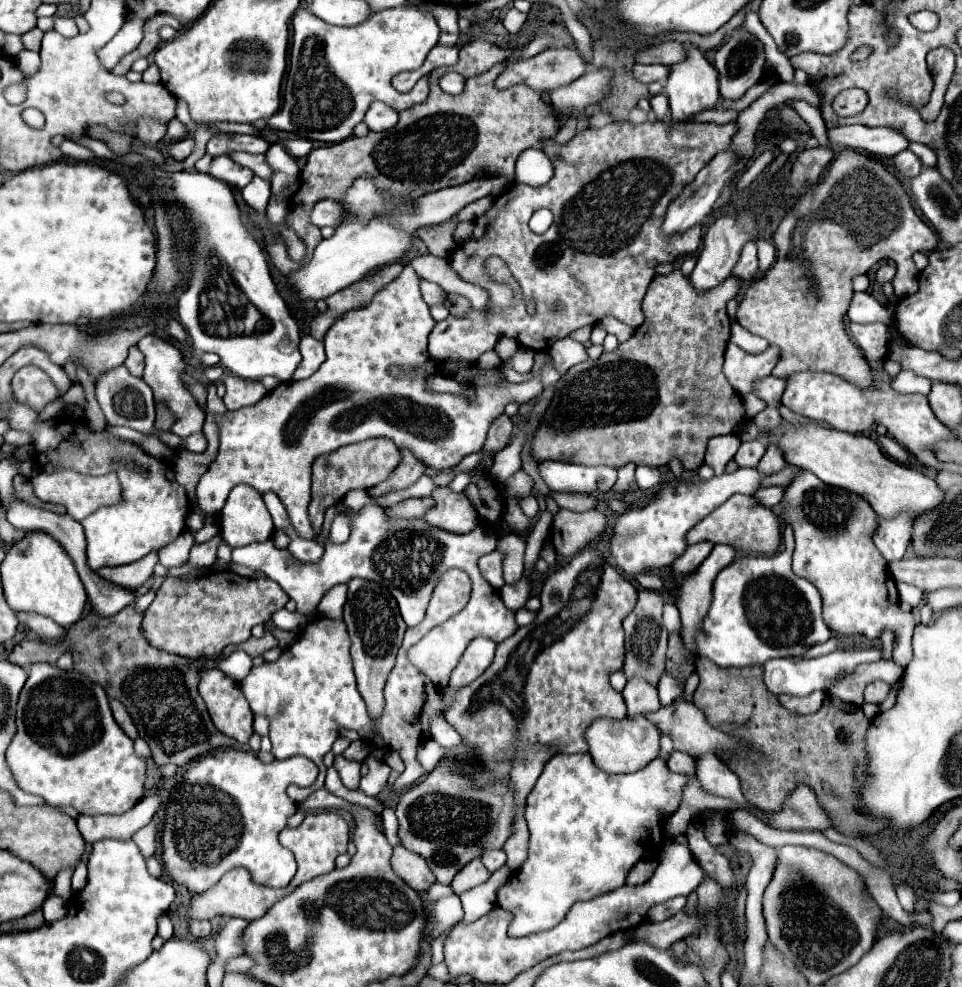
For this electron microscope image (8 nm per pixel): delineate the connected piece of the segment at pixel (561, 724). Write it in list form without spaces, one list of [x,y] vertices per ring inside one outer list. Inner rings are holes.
[[[587,546],[585,550],[577,552],[573,556],[573,560],[569,564],[565,564],[563,568],[551,572],[541,588],[541,610],[537,612],[535,620],[523,628],[519,628],[511,638],[503,640],[499,646],[497,646],[497,652],[495,652],[495,660],[493,664],[475,680],[471,682],[469,686],[461,688],[455,696],[455,702],[453,706],[445,712],[445,720],[459,732],[461,740],[465,746],[471,748],[471,754],[463,754],[463,756],[457,756],[457,766],[469,776],[475,780],[475,786],[487,786],[491,784],[495,778],[499,782],[509,782],[509,774],[511,774],[511,768],[513,768],[513,758],[517,758],[519,752],[523,750],[529,750],[533,746],[549,746],[549,748],[557,748],[559,754],[577,754],[577,752],[587,752],[587,744],[585,744],[585,738],[583,738],[583,732],[585,728],[599,716],[611,716],[611,718],[623,718],[627,714],[627,708],[625,708],[625,702],[623,702],[623,696],[619,692],[615,692],[609,684],[609,674],[611,672],[619,672],[623,668],[623,656],[625,656],[625,646],[623,646],[623,628],[621,628],[621,622],[623,618],[635,608],[635,602],[637,602],[637,588],[625,578],[619,574],[619,570],[615,566],[611,566],[603,554],[595,548],[595,546]]]

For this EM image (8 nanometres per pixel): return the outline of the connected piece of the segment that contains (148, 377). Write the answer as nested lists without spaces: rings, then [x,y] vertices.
[[[145,336],[137,342],[137,348],[143,352],[145,356],[145,374],[143,380],[149,384],[149,388],[155,394],[155,402],[157,404],[165,404],[165,408],[175,416],[175,424],[171,426],[171,432],[187,438],[193,432],[201,432],[203,422],[205,422],[205,412],[201,410],[201,406],[193,400],[191,392],[187,390],[187,386],[181,384],[181,374],[185,372],[185,360],[183,354],[169,344],[167,340],[161,340],[157,336]]]

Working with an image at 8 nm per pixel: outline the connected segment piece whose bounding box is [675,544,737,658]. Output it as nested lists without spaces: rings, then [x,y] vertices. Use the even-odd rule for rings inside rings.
[[[717,544],[713,548],[713,552],[701,562],[701,566],[693,572],[693,574],[687,574],[683,578],[683,582],[679,584],[679,596],[677,596],[677,608],[679,608],[679,614],[681,614],[681,640],[683,640],[683,646],[687,650],[687,656],[689,658],[695,658],[695,636],[701,628],[701,622],[703,618],[707,616],[707,608],[711,606],[711,596],[713,596],[713,582],[715,582],[715,576],[735,560],[737,556],[737,550],[733,546],[727,546],[727,544]]]

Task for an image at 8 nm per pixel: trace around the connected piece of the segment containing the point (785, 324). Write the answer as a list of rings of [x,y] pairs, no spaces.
[[[841,148],[841,150],[837,152],[837,156],[831,160],[831,164],[827,166],[827,170],[825,170],[825,174],[821,176],[821,180],[819,180],[809,192],[801,194],[801,196],[795,200],[795,204],[787,210],[785,218],[781,220],[781,224],[777,226],[777,230],[775,230],[775,234],[773,234],[773,240],[775,240],[775,248],[777,248],[777,258],[775,258],[773,266],[771,266],[759,280],[751,282],[751,286],[745,290],[743,302],[739,304],[737,322],[739,322],[745,330],[749,330],[751,334],[765,338],[771,346],[777,346],[777,348],[779,348],[781,356],[779,356],[777,366],[775,366],[773,372],[771,372],[773,376],[777,376],[777,378],[787,378],[789,374],[799,372],[799,370],[823,370],[823,372],[837,374],[837,376],[841,376],[841,378],[853,382],[853,384],[859,386],[859,388],[869,388],[869,384],[871,384],[871,370],[869,370],[869,364],[865,362],[861,350],[849,340],[847,330],[845,330],[845,322],[843,322],[843,320],[845,320],[845,314],[847,314],[847,308],[849,308],[849,302],[851,302],[851,296],[853,296],[853,278],[859,276],[859,274],[869,272],[869,268],[875,266],[879,260],[893,260],[893,262],[897,264],[898,269],[898,281],[892,281],[895,295],[898,298],[903,298],[913,294],[913,292],[917,290],[917,274],[919,274],[919,270],[915,268],[911,256],[913,256],[913,252],[931,252],[931,250],[937,246],[937,236],[935,236],[935,232],[933,232],[927,224],[923,224],[923,220],[915,214],[915,210],[913,210],[913,206],[911,206],[911,198],[909,198],[909,194],[905,192],[901,180],[899,180],[895,174],[891,174],[889,168],[887,168],[881,160],[877,160],[877,158],[869,156],[869,154],[863,154],[863,152],[859,152],[859,150]]]

